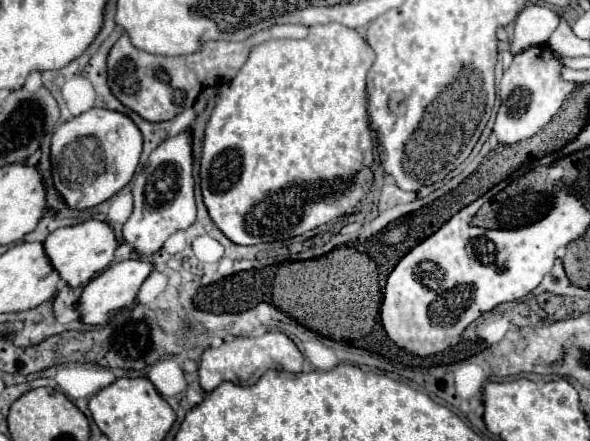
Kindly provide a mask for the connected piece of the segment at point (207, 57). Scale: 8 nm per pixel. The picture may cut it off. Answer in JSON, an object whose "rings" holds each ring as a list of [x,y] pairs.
{"rings":[[[274,25],[272,29],[264,29],[264,33],[254,33],[248,41],[206,41],[200,51],[176,57],[162,57],[136,49],[128,35],[122,35],[108,53],[108,87],[124,107],[146,121],[170,121],[184,109],[190,109],[202,89],[230,81],[248,59],[248,51],[254,45],[268,39],[304,39],[306,35],[306,25]]]}

